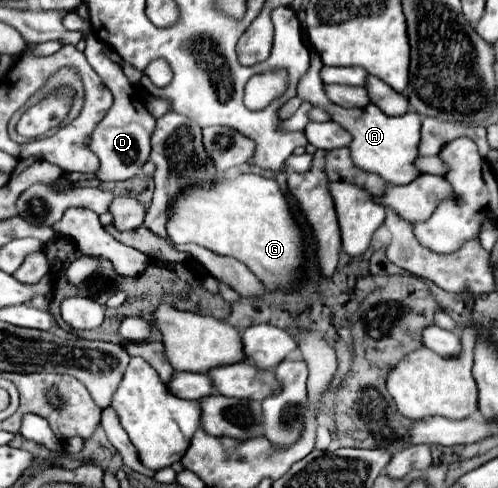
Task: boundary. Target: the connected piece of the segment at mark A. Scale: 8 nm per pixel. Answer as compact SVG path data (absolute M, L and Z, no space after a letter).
M311 50L311 68L305 78L301 78L299 86L299 96L309 100L315 107L325 108L331 114L331 120L341 124L347 132L352 135L349 150L355 166L367 172L375 172L381 178L385 178L389 184L409 184L415 178L419 178L423 172L415 166L415 160L419 158L419 140L421 140L421 116L417 112L407 112L405 116L391 118L381 112L381 108L367 106L367 108L343 108L335 106L333 102L327 100L325 90L323 90L323 80L319 76L323 64L321 58L315 50Z

